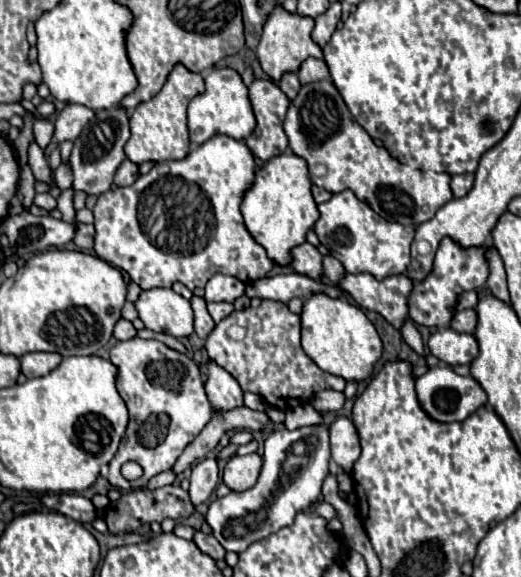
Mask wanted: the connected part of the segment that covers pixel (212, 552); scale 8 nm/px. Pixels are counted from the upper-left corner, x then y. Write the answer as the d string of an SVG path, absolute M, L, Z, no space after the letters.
M197 531L193 540L195 540L195 544L197 544L205 554L209 554L213 560L223 560L223 558L225 558L225 548L217 542L215 536L209 536L209 534Z

